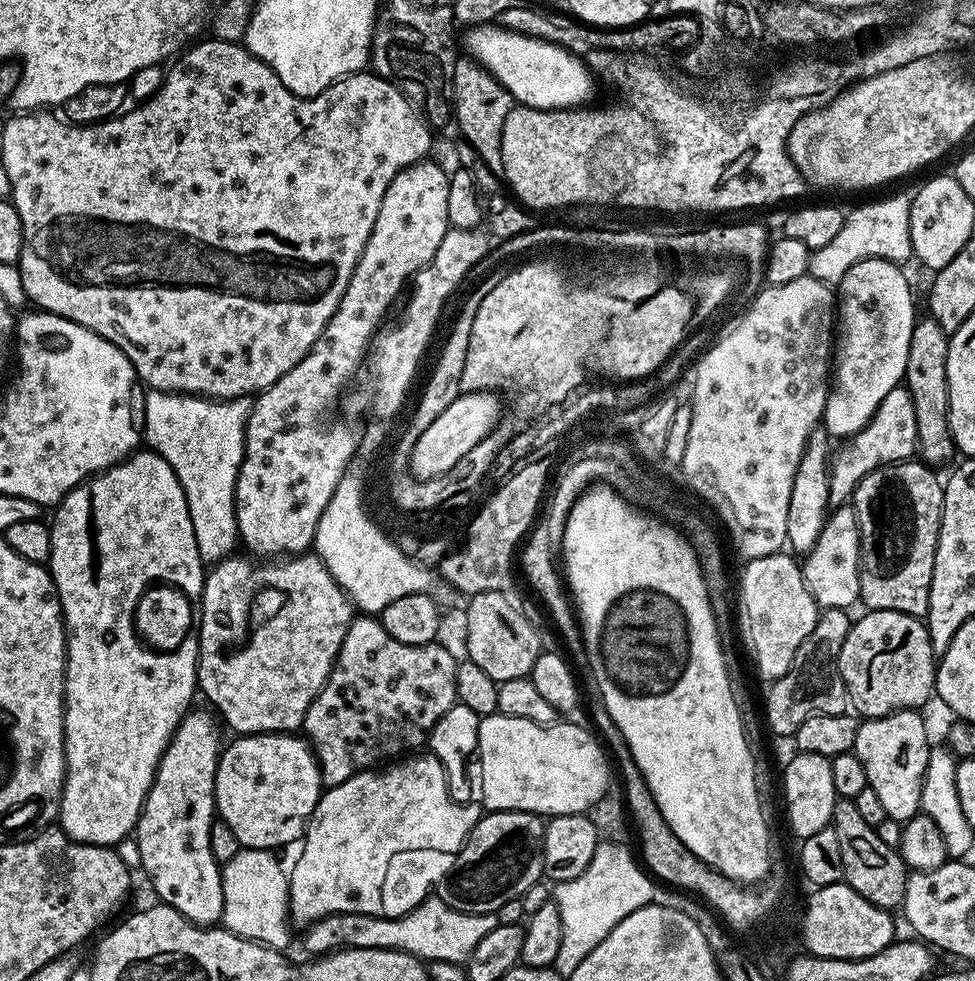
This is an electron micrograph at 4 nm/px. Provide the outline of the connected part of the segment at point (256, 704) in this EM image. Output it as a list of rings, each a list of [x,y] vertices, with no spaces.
[[[233,554],[211,565],[200,596],[200,654],[196,683],[209,705],[220,707],[223,723],[241,736],[261,732],[295,733],[303,729],[304,715],[327,682],[346,630],[354,619],[354,605],[330,570],[315,554],[292,554],[275,562],[243,560]]]

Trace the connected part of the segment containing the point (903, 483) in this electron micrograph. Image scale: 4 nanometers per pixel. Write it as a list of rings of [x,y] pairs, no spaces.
[[[919,459],[901,460],[875,468],[853,492],[850,506],[860,523],[860,600],[865,609],[894,610],[917,618],[927,617],[930,578],[934,574],[934,550],[944,509],[944,484],[927,463]]]

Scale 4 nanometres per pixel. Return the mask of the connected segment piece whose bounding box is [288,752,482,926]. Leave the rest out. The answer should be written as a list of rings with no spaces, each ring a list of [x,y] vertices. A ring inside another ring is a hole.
[[[431,752],[397,759],[379,771],[359,772],[346,782],[328,788],[312,811],[312,819],[299,845],[300,857],[290,868],[288,908],[291,923],[307,926],[327,916],[335,916],[337,912],[349,912],[351,908],[364,908],[362,914],[376,916],[376,908],[382,906],[380,880],[384,880],[384,860],[388,860],[396,848],[446,851],[470,835],[481,815],[479,803],[461,802],[449,794],[442,762],[438,762]]]

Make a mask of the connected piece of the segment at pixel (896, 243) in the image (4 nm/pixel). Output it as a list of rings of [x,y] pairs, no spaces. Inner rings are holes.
[[[896,194],[878,202],[864,204],[844,218],[844,226],[830,244],[810,255],[807,273],[824,283],[838,282],[849,266],[865,259],[890,260],[904,264],[911,259],[912,243],[909,236],[909,218],[912,209],[909,195]]]

